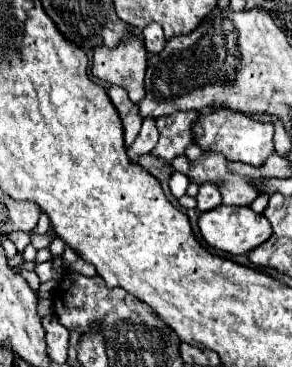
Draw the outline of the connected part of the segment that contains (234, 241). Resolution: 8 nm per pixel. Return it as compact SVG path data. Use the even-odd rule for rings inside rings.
M225 204L217 206L215 210L203 212L201 218L199 218L199 228L201 228L201 234L203 234L205 242L211 248L229 252L233 256L251 252L259 244L267 242L271 238L271 234L273 234L271 224L263 214L255 214L251 208L237 208L237 206L225 206Z

